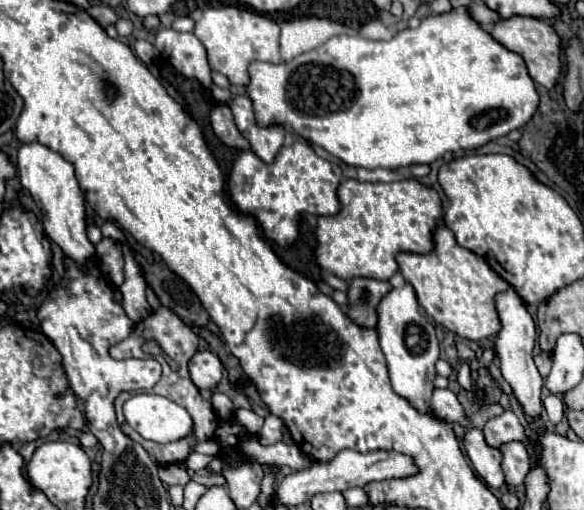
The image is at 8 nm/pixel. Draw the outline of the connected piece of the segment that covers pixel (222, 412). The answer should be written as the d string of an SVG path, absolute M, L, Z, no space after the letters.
M216 391L212 395L212 407L214 407L218 419L222 419L222 421L228 421L230 417L234 417L234 405L232 405L232 401L224 393Z

